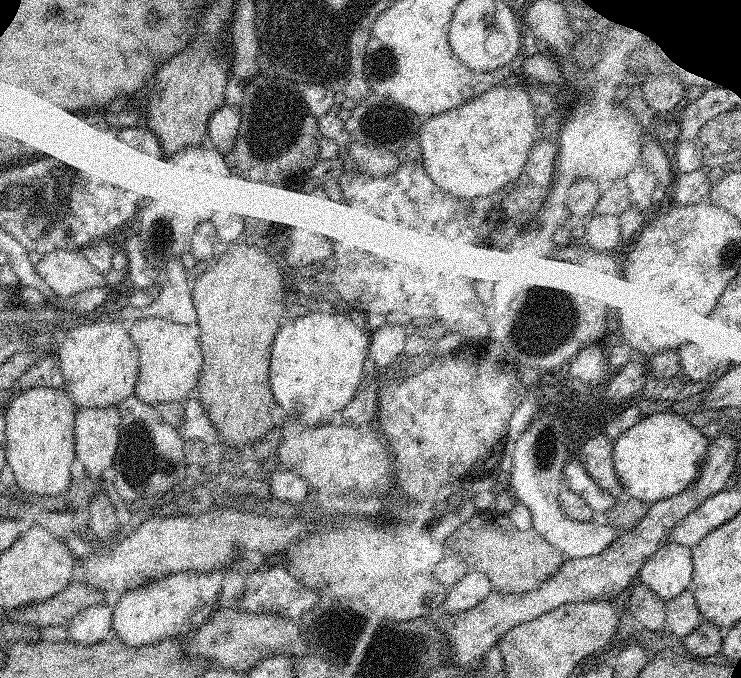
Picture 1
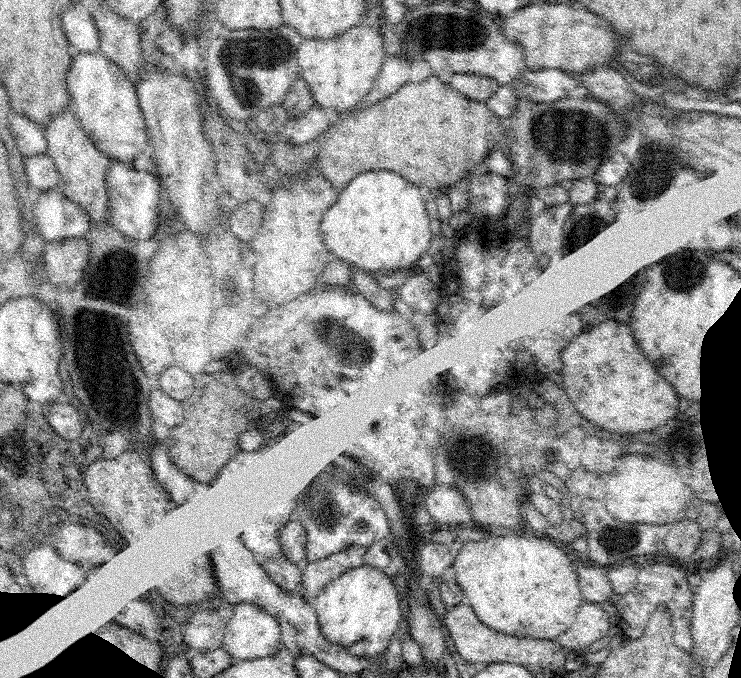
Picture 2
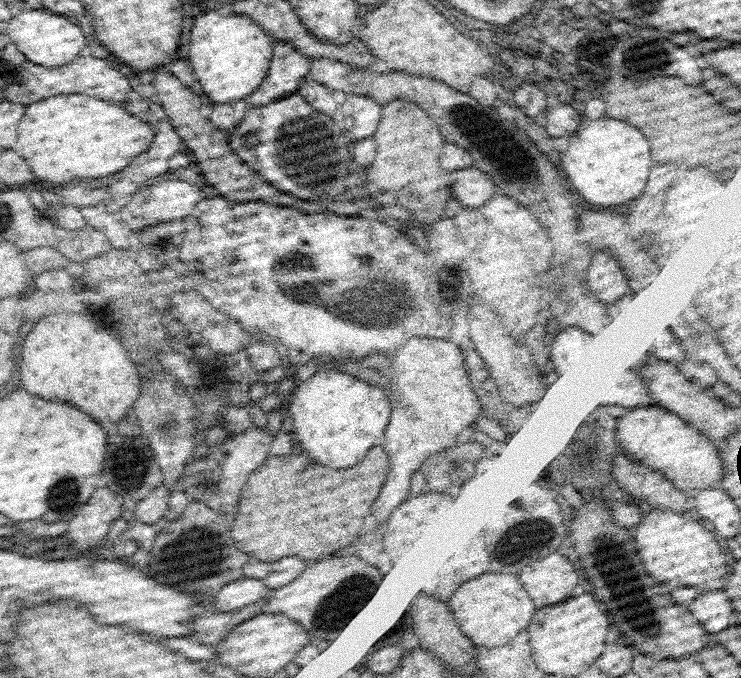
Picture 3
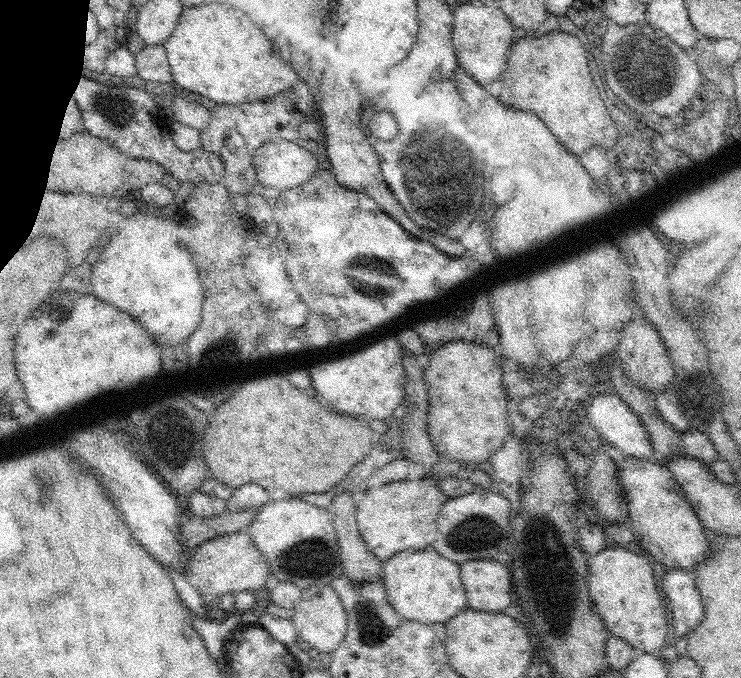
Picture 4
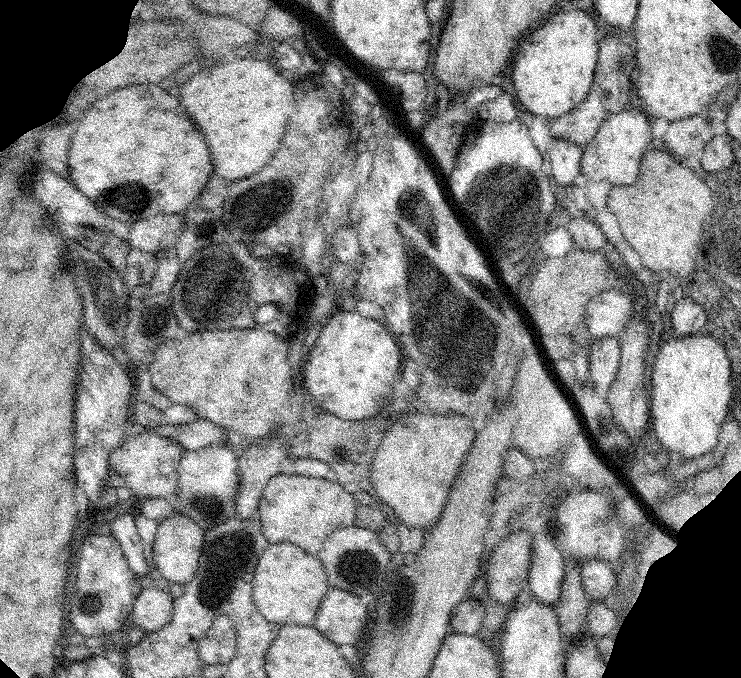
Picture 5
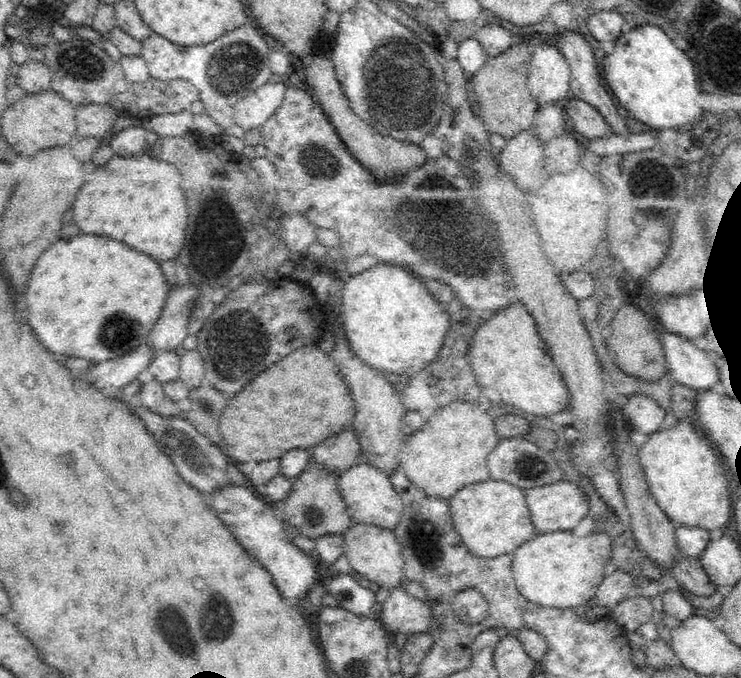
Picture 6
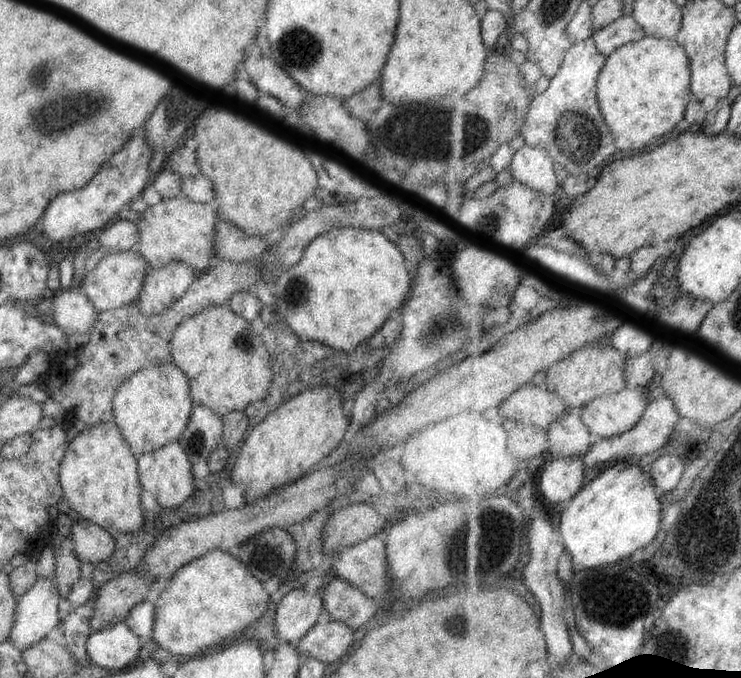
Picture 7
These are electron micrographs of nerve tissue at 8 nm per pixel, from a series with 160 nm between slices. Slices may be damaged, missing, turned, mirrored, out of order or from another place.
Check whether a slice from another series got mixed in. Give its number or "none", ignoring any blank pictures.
none

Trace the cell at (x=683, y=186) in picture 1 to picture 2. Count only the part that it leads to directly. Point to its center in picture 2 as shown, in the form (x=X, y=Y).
(x=595, y=590)

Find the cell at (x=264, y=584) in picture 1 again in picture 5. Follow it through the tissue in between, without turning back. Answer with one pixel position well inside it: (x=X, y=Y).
(x=546, y=564)

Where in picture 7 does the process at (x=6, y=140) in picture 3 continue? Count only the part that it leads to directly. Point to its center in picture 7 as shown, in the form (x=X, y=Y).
(x=660, y=15)

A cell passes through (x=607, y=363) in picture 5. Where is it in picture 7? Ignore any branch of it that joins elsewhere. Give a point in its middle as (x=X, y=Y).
(x=561, y=482)

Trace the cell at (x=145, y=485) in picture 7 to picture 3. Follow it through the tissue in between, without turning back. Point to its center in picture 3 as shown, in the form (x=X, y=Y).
(x=549, y=581)

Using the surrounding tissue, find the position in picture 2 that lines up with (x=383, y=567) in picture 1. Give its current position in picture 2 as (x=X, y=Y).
(x=190, y=318)

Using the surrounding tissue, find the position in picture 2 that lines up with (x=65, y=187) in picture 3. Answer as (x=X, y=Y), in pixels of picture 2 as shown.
(x=545, y=553)

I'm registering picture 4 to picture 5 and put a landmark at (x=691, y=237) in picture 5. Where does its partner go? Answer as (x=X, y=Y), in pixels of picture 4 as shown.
(x=590, y=87)

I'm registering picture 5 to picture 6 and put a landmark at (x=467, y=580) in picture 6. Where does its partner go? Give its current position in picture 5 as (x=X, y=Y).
(x=236, y=619)

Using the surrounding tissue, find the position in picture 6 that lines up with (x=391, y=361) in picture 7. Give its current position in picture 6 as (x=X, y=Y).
(x=472, y=275)

